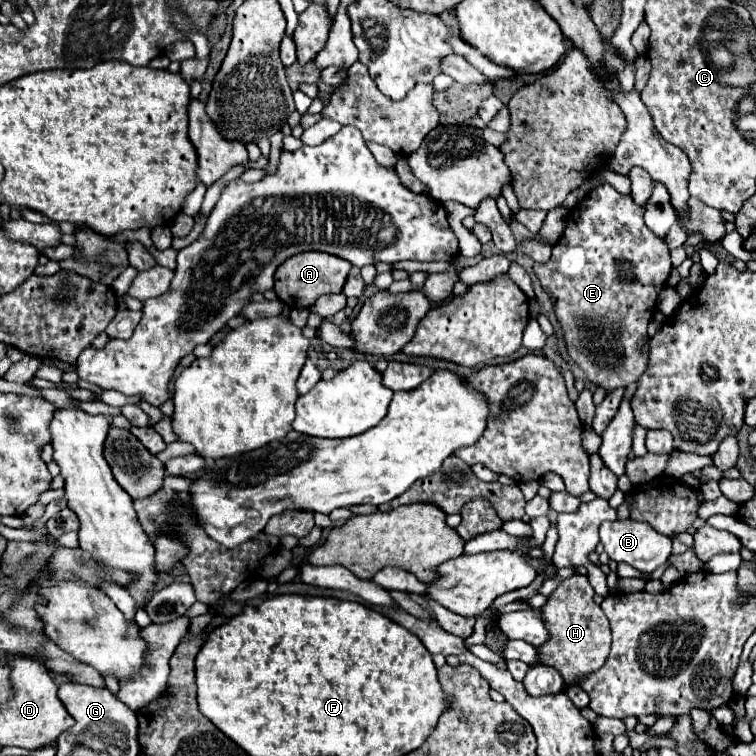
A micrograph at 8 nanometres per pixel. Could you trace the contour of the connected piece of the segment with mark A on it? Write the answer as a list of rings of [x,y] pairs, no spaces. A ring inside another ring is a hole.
[[[319,251],[299,253],[299,255],[289,257],[285,263],[281,263],[281,267],[277,267],[273,291],[277,293],[279,301],[285,303],[289,309],[311,307],[321,295],[341,293],[345,279],[349,275],[349,269],[351,269],[349,261],[329,255],[329,253],[319,253]]]

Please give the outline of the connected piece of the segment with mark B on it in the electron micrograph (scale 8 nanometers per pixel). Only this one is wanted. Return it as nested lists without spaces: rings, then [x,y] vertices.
[[[633,519],[605,521],[599,527],[599,539],[601,539],[609,559],[613,559],[617,563],[629,563],[631,567],[635,567],[643,573],[653,573],[657,567],[665,565],[671,555],[671,539],[657,533],[653,527],[649,527],[649,523],[643,523],[643,521],[633,521]]]

